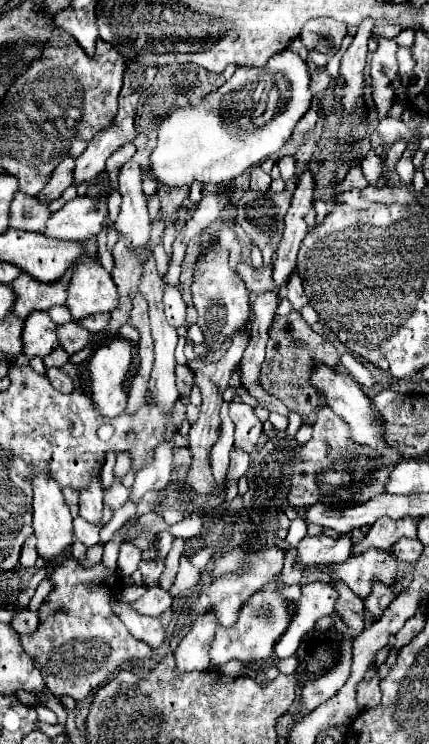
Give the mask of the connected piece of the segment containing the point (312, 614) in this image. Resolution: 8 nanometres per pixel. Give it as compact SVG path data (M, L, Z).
M314 582L302 586L302 596L296 602L296 608L292 612L292 620L286 628L286 632L280 636L280 640L274 646L274 654L284 660L294 656L298 650L302 638L316 626L316 622L322 616L330 616L334 612L338 592L330 584Z

